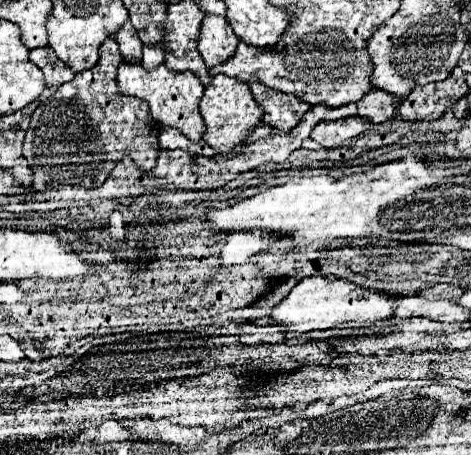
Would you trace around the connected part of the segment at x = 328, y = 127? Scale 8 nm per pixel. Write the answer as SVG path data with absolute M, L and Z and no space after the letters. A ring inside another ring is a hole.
M348 116L334 122L318 122L318 126L312 130L310 138L316 140L322 148L334 148L342 144L344 140L352 140L356 136L362 136L372 128L372 122L368 118L360 116Z

